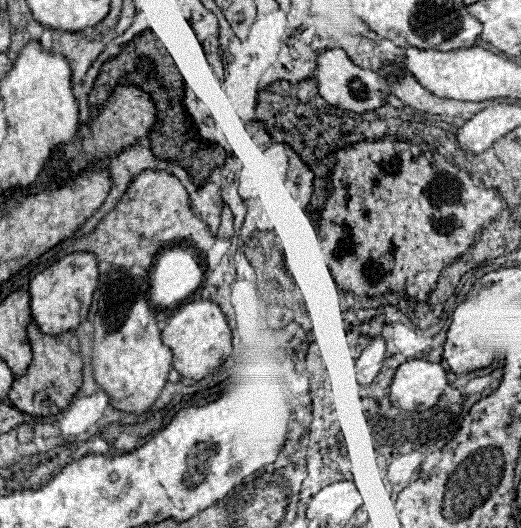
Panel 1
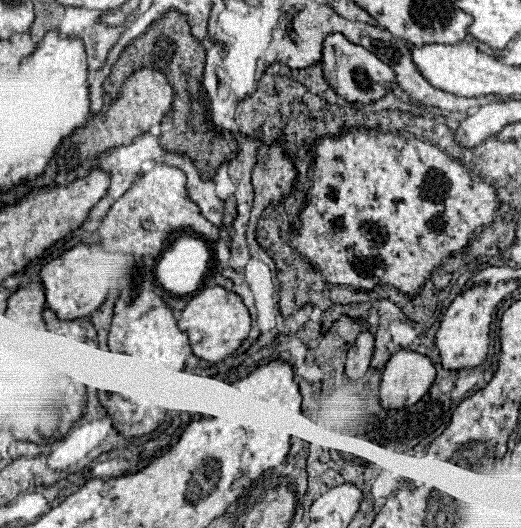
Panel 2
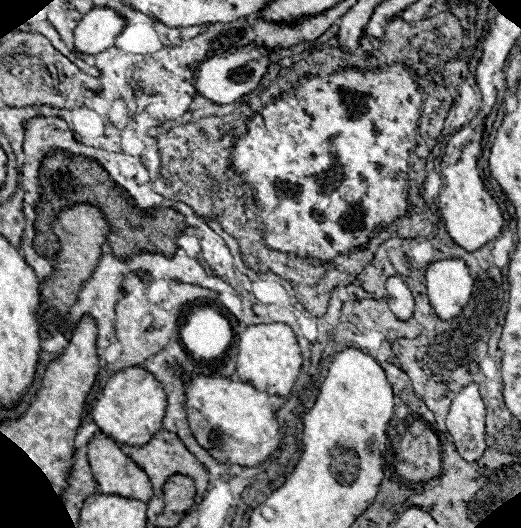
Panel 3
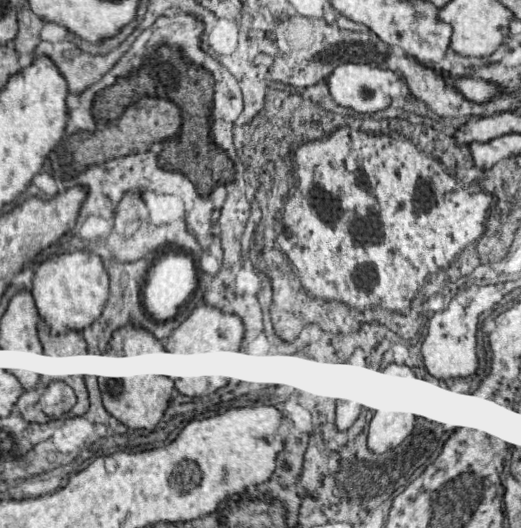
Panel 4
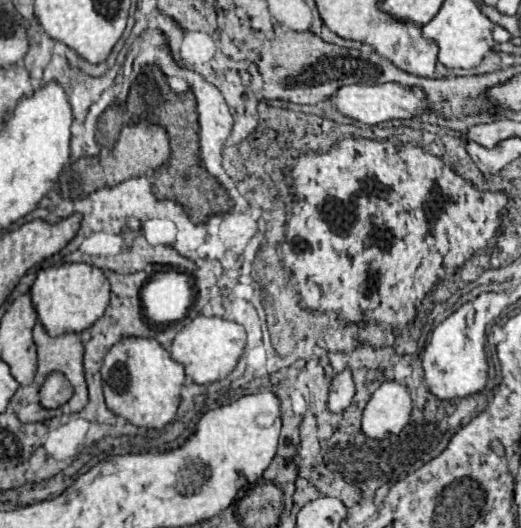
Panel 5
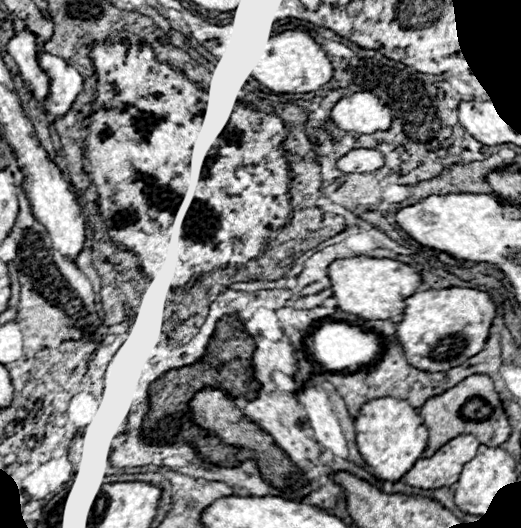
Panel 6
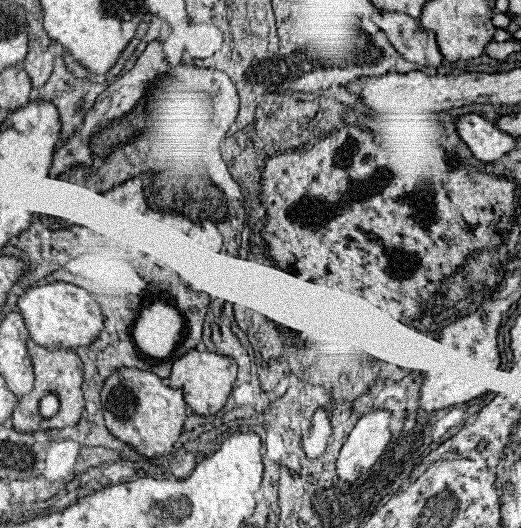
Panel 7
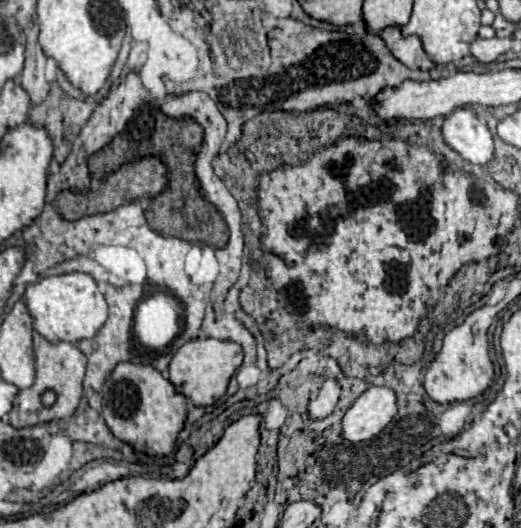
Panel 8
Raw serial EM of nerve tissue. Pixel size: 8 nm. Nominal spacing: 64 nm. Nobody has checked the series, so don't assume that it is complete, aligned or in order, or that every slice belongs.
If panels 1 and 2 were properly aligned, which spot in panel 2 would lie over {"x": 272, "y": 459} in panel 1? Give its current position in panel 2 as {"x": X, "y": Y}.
{"x": 281, "y": 460}

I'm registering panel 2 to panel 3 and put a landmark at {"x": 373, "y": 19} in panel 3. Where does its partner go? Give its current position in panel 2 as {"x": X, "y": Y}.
{"x": 503, "y": 133}

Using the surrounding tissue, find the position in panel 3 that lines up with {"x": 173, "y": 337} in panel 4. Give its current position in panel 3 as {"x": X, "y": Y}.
{"x": 243, "y": 373}

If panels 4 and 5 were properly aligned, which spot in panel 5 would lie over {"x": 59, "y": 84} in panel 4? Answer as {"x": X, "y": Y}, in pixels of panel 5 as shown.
{"x": 68, "y": 97}

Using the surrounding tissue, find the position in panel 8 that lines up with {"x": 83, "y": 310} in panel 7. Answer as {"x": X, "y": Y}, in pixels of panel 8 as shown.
{"x": 90, "y": 298}

